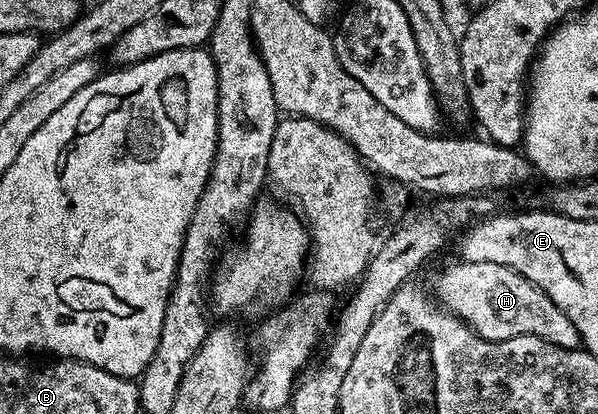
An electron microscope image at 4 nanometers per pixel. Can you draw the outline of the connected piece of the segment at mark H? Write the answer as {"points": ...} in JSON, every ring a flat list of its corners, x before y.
{"points":[[456,260,436,278,434,297,445,310,460,318,478,336,487,342,501,342,517,336,533,334,555,346,575,350,581,345,580,333,574,324,530,280,518,272,493,262,466,262]]}

